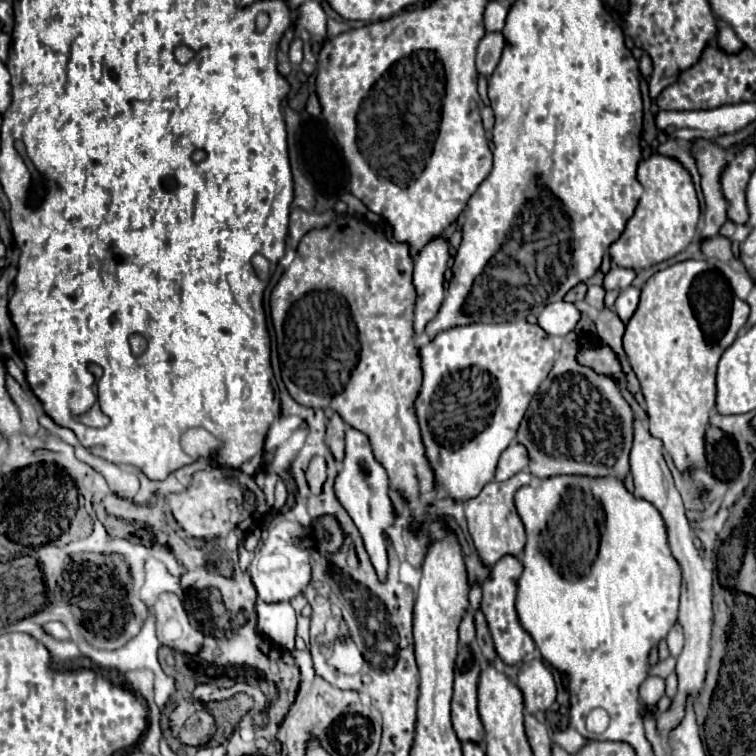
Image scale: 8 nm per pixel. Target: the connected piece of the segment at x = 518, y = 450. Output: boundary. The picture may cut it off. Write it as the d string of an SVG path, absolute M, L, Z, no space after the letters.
M511 444L503 456L499 458L499 464L497 464L497 472L495 472L495 480L497 482L503 482L503 480L509 480L511 476L515 476L517 472L525 470L527 468L527 450L521 446L521 444Z

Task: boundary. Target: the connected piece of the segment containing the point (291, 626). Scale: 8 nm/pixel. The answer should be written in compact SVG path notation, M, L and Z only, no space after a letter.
M257 602L257 630L273 644L293 650L295 646L295 610L289 602L283 604L263 604Z

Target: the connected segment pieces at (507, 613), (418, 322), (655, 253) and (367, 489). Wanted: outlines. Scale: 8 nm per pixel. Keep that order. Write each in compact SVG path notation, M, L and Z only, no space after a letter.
M503 556L493 568L491 568L491 576L487 578L487 582L483 584L483 602L481 602L481 612L485 614L487 626L491 630L493 642L495 642L495 650L497 656L505 662L505 664L519 664L525 656L535 652L535 642L529 636L529 632L525 632L519 624L517 612L515 612L515 592L517 592L517 580L523 572L523 566L517 558L513 556Z
M443 238L431 240L423 252L415 258L415 270L413 270L413 286L417 292L417 302L415 302L415 334L421 336L425 332L427 322L431 322L443 302L444 272L449 260L449 246Z
M653 154L639 162L637 180L641 182L645 196L641 196L633 218L627 222L625 232L615 244L611 244L611 260L623 268L649 268L663 260L681 254L697 234L697 222L701 218L701 206L695 192L695 184L687 168L677 160L661 154Z
M349 428L345 432L345 460L343 470L335 478L335 496L339 504L347 510L351 520L355 522L365 550L369 554L369 560L377 572L377 578L381 582L387 580L387 568L389 568L389 556L387 556L387 532L397 520L397 512L393 508L393 502L389 498L389 478L385 468L375 460L373 450L369 448L369 440L363 432Z

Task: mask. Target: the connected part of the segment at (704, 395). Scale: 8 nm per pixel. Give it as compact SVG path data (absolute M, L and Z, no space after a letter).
M685 260L653 274L641 290L641 302L635 316L629 320L623 336L623 350L633 372L639 378L641 392L647 402L649 432L663 442L681 474L693 474L707 468L705 430L709 412L715 408L715 374L723 352L735 342L739 328L749 318L747 302L741 302L731 292L723 274L705 260Z

